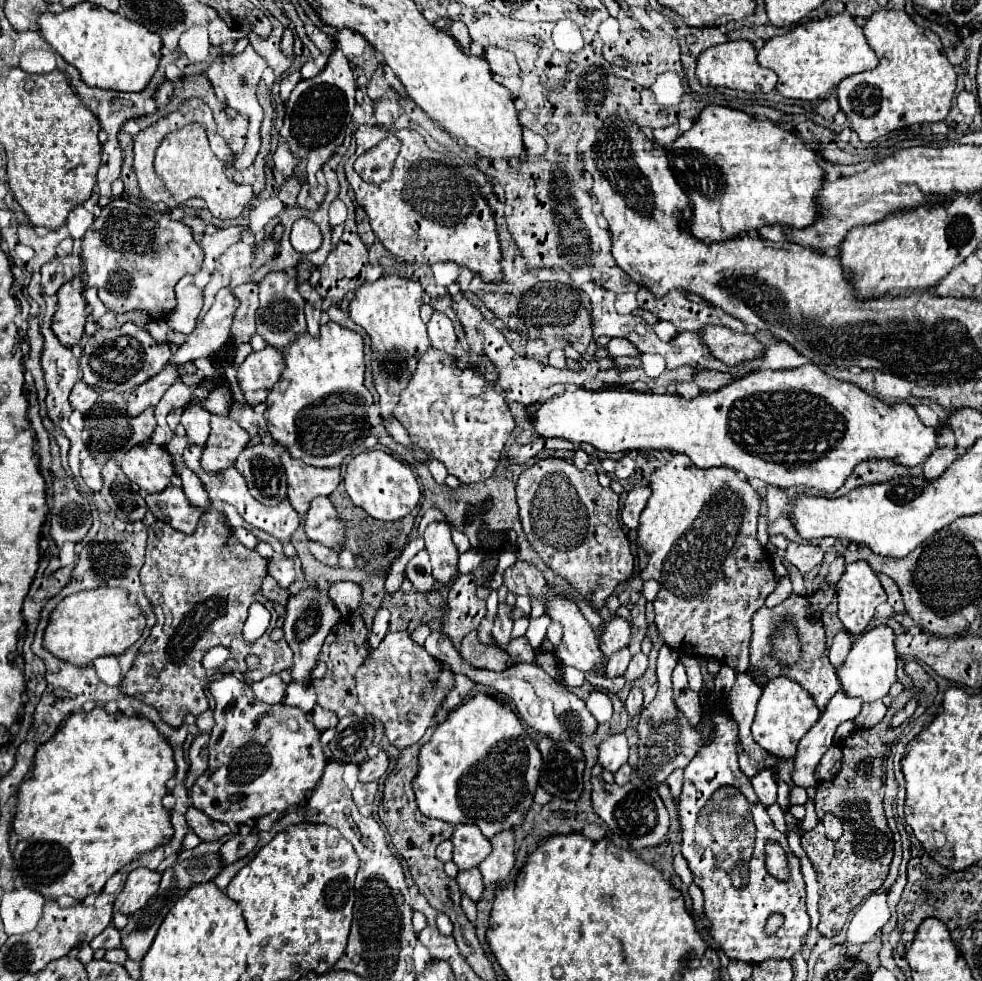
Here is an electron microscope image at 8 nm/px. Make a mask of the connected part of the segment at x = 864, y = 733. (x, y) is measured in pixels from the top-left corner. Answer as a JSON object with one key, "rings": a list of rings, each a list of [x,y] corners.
{"rings":[[[906,662],[904,672],[910,676],[912,684],[904,686],[904,692],[892,700],[886,716],[872,728],[858,728],[842,742],[842,770],[832,778],[818,784],[816,792],[816,814],[822,818],[824,814],[834,814],[842,820],[842,836],[838,840],[828,840],[824,834],[824,826],[816,826],[810,834],[802,834],[802,848],[808,854],[820,882],[820,914],[822,920],[818,924],[818,932],[822,936],[836,936],[844,924],[848,922],[850,912],[866,900],[868,894],[876,892],[886,876],[888,866],[894,856],[892,832],[884,816],[884,762],[890,754],[892,740],[896,740],[896,730],[888,730],[890,716],[902,708],[910,698],[920,698],[920,702],[930,702],[936,696],[936,682],[924,672],[918,662]]]}

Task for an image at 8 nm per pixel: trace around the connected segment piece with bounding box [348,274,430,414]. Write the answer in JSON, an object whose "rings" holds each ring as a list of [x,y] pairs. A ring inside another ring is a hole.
{"rings":[[[398,274],[380,276],[376,282],[364,282],[350,302],[350,316],[360,324],[372,340],[372,374],[380,396],[382,414],[390,414],[400,400],[400,392],[408,386],[418,358],[428,350],[430,340],[426,324],[420,318],[422,288],[418,282]]]}

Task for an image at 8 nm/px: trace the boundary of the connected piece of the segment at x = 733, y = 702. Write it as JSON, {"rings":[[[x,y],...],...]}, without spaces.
{"rings":[[[738,674],[736,676],[736,684],[730,690],[728,696],[728,710],[734,718],[734,722],[738,724],[738,734],[740,734],[740,742],[746,748],[746,752],[758,760],[764,762],[766,754],[762,754],[760,746],[754,744],[754,740],[750,738],[750,726],[756,714],[756,704],[762,696],[762,688],[754,684],[754,680],[748,674]]]}

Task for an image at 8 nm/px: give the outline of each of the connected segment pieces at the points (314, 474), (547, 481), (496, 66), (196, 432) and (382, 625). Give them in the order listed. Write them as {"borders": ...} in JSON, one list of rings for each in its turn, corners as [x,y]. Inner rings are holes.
{"borders":[[[[282,452],[288,476],[288,500],[298,514],[306,514],[316,496],[330,496],[340,484],[340,468],[314,468]]],[[[540,460],[520,474],[516,496],[520,520],[534,550],[596,610],[620,582],[634,574],[634,554],[618,522],[618,494],[600,486],[592,464],[578,470],[568,460]]],[[[486,48],[484,58],[490,66],[492,74],[502,74],[502,76],[518,76],[518,64],[514,60],[514,54],[504,50],[504,48]]],[[[190,400],[190,404],[184,408],[182,426],[186,428],[190,444],[204,444],[204,440],[208,440],[210,416],[212,414],[198,400]]],[[[378,608],[376,616],[374,616],[374,624],[368,636],[368,646],[376,648],[380,644],[380,640],[386,636],[388,632],[388,620],[390,620],[390,612],[386,608]]]]}

